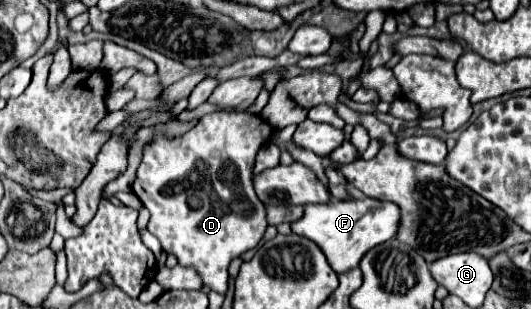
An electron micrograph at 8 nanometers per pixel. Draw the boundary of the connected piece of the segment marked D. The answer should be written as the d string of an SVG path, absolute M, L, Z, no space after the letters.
M215 112L203 116L189 132L169 138L155 134L143 146L143 160L137 168L133 192L143 206L151 212L147 230L161 242L165 252L173 252L183 266L195 266L203 278L203 284L211 290L227 292L227 266L233 258L255 248L265 234L265 206L261 200L247 200L247 192L253 192L253 166L255 154L263 146L263 136L271 134L271 126L261 118L245 112Z

